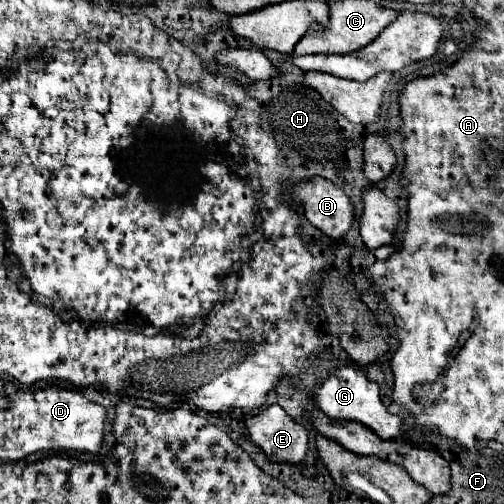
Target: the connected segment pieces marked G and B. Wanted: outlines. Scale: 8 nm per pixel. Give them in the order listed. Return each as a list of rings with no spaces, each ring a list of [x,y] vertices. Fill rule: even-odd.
[[[352,365],[334,369],[328,375],[328,379],[320,387],[316,387],[316,401],[318,401],[318,407],[332,419],[360,421],[362,425],[366,425],[368,429],[378,433],[378,437],[384,437],[384,439],[406,439],[408,437],[402,431],[402,419],[398,415],[392,415],[382,405],[378,385],[368,381],[366,375],[362,371],[358,371],[358,369],[354,369]]]
[[[314,177],[300,183],[296,187],[296,195],[304,203],[306,219],[330,239],[340,241],[350,231],[354,205],[338,185],[322,177]]]

